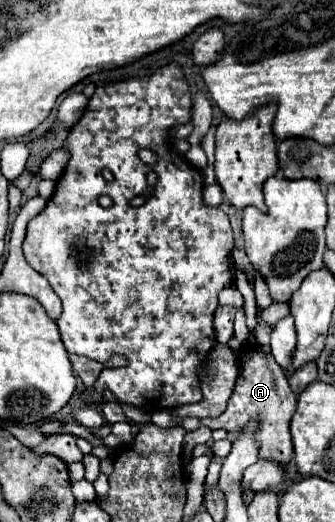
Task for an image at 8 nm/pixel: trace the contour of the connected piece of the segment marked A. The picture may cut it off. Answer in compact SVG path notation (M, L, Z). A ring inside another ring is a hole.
M244 346L242 354L240 354L240 374L238 374L238 382L234 388L234 394L228 402L228 408L222 416L218 418L179 418L171 414L167 410L161 410L152 414L152 423L162 427L182 426L186 432L196 430L196 428L224 428L226 432L234 432L238 434L238 430L242 430L242 426L246 426L246 422L250 418L262 418L262 430L258 432L258 444L260 444L260 458L266 458L270 462L278 462L280 466L288 466L292 462L292 438L290 438L290 420L296 412L296 396L292 394L286 374L282 374L282 368L274 362L274 358L270 354L262 354L258 350L254 350L252 346Z

